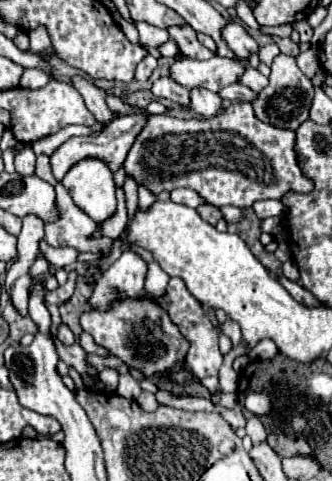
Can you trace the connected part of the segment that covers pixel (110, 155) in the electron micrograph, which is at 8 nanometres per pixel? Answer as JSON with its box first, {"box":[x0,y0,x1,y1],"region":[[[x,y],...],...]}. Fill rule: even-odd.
{"box":[51,113,147,181],"region":[[[133,113],[133,115],[117,117],[97,137],[71,137],[51,157],[51,167],[53,167],[55,179],[61,181],[65,177],[65,173],[83,159],[99,159],[109,167],[111,173],[119,171],[119,167],[123,165],[131,145],[135,143],[135,139],[141,133],[141,129],[145,127],[145,123],[147,123],[147,115]]]}

